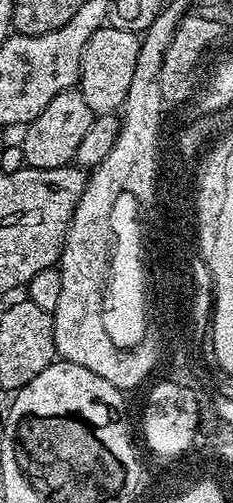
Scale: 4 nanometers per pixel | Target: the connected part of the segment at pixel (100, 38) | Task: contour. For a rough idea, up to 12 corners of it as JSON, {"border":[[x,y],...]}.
{"border":[[105,24],[86,40],[78,89],[93,115],[123,107],[141,35]]}

